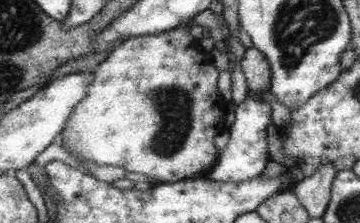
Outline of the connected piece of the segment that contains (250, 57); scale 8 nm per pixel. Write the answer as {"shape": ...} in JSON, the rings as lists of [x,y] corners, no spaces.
{"shape":[[[249,47],[240,60],[241,70],[248,90],[255,94],[263,94],[270,87],[272,78],[267,59],[256,48]]]}

